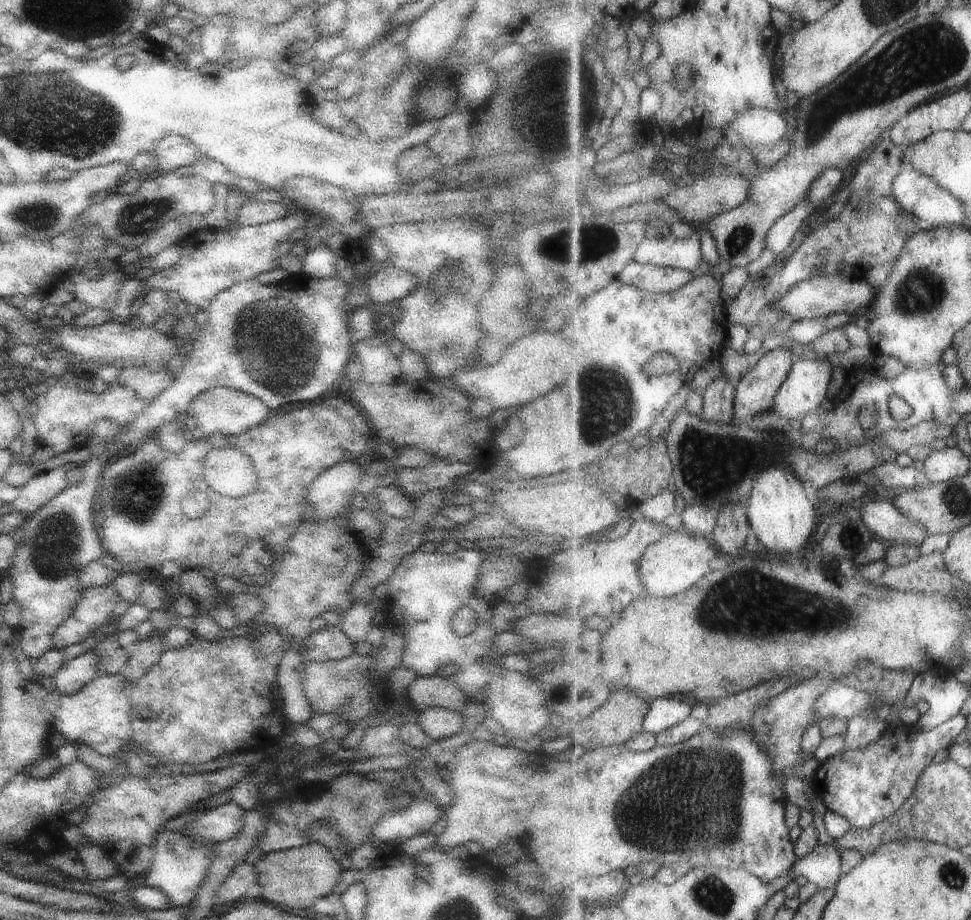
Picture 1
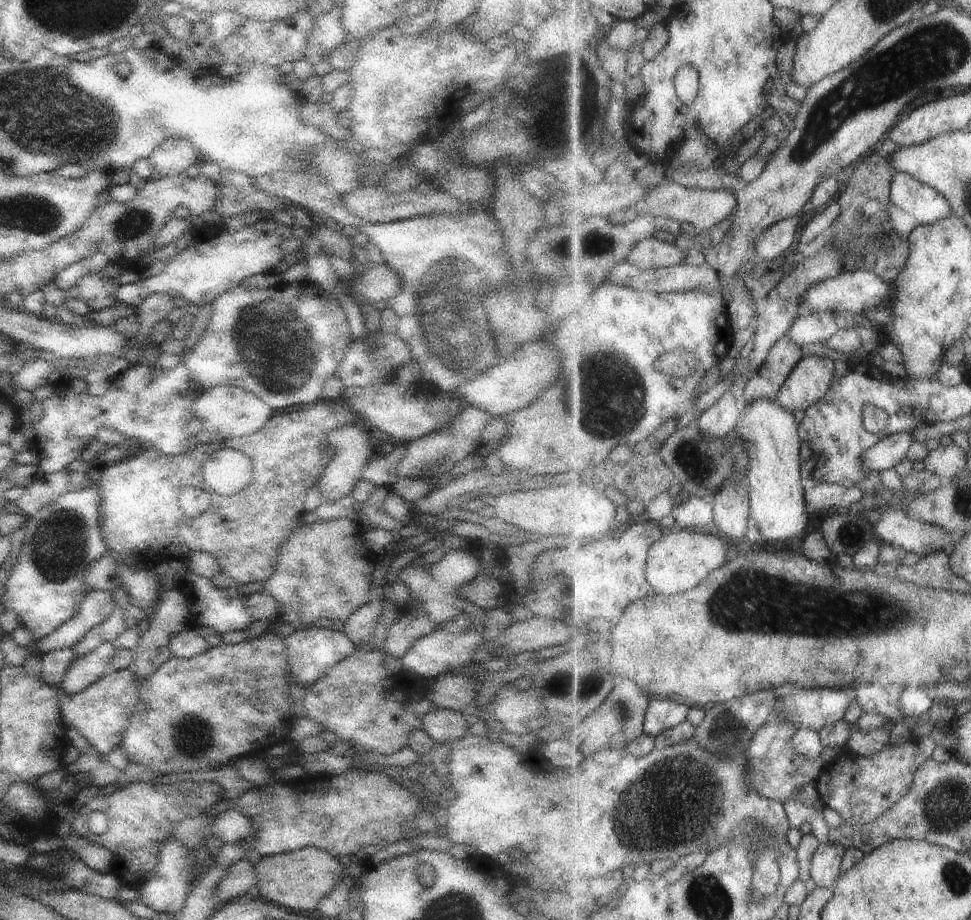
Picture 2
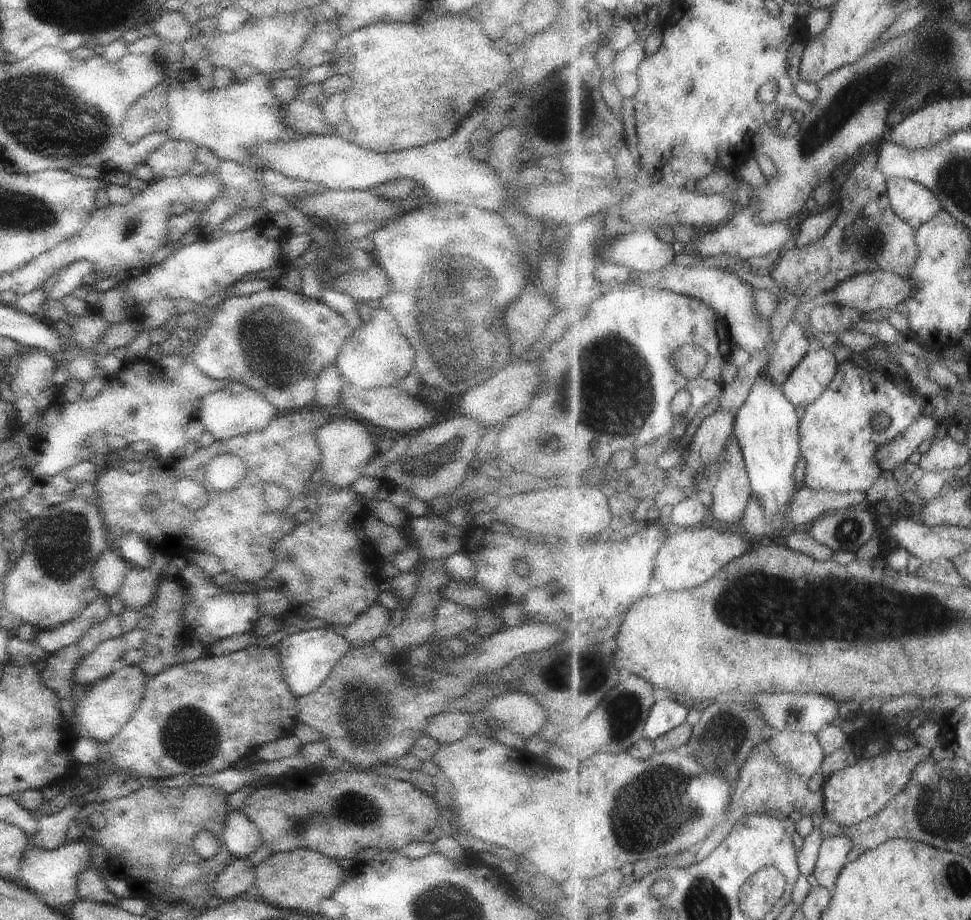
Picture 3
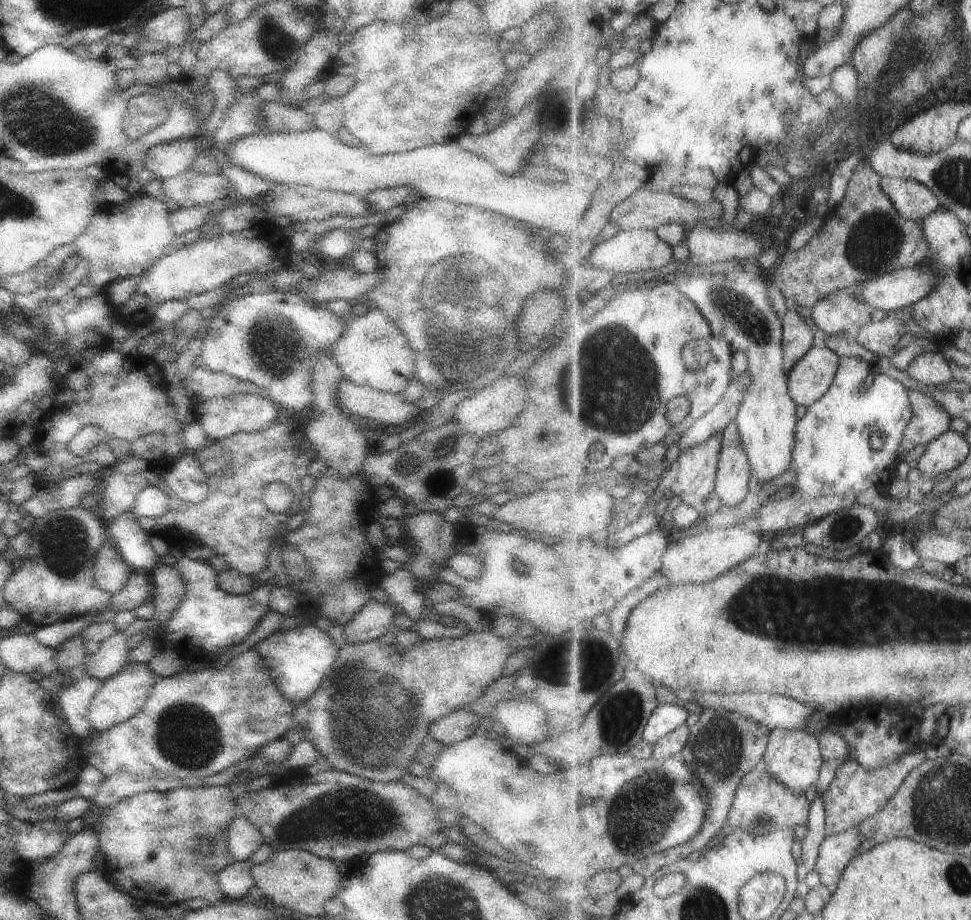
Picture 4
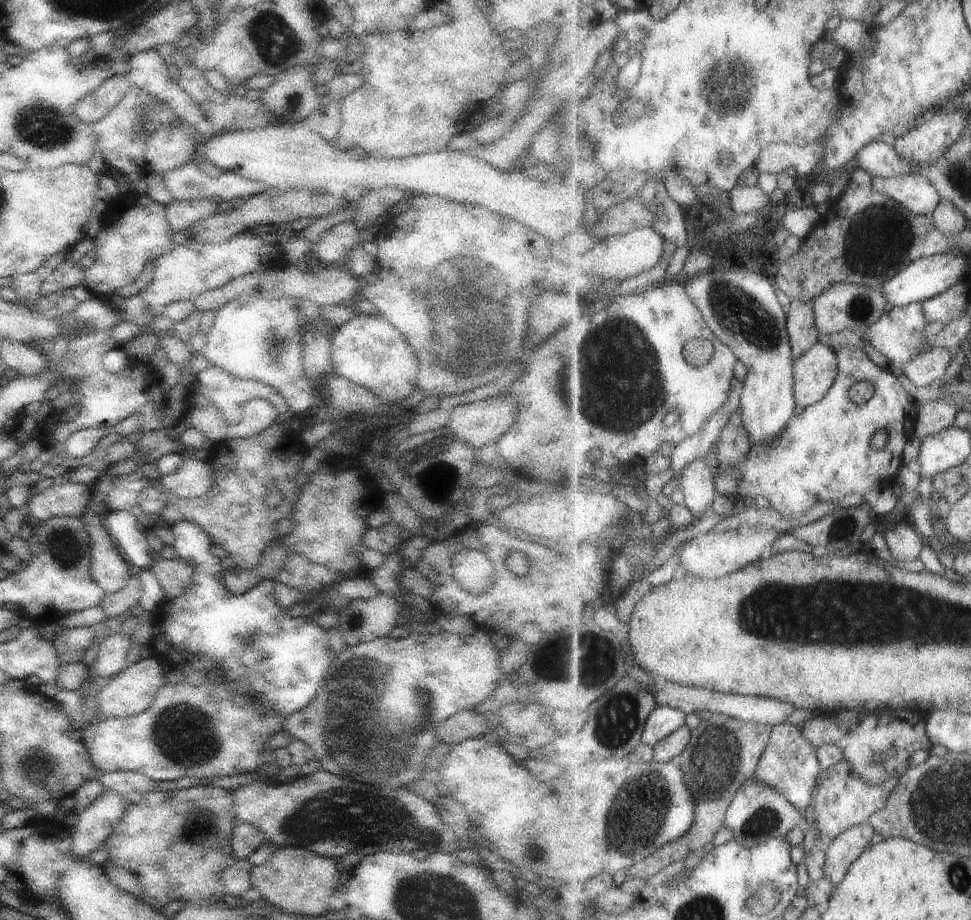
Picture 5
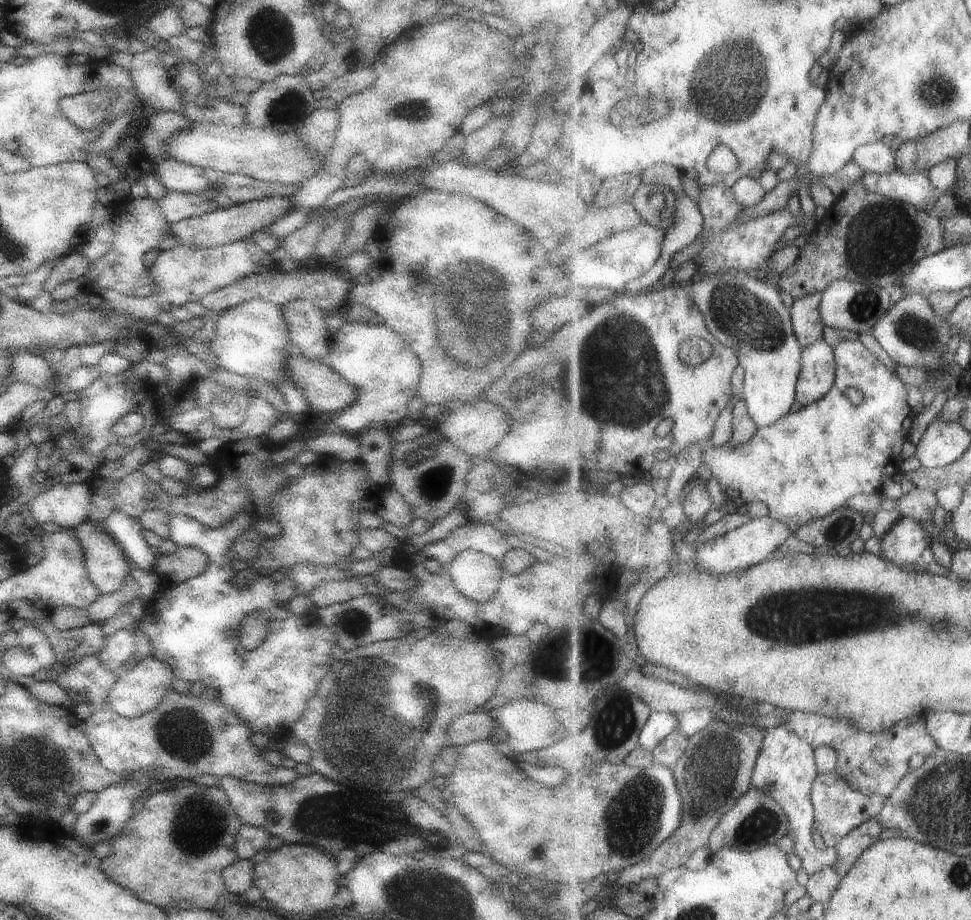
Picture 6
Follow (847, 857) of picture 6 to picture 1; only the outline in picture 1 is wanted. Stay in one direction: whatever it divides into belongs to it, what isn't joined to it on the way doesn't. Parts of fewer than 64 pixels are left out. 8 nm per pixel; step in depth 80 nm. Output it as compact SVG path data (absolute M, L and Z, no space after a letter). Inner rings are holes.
M817 845L815 850L797 859L792 866L793 881L804 876L818 889L834 887L842 875L841 852L832 845Z

